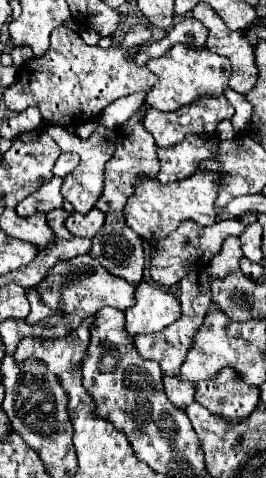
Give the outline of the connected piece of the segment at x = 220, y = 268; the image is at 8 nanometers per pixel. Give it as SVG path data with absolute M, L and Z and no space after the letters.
M229 236L221 248L221 252L211 260L211 276L213 278L223 278L227 272L233 272L239 268L239 260L243 258L241 246L239 246L239 238L237 236Z

